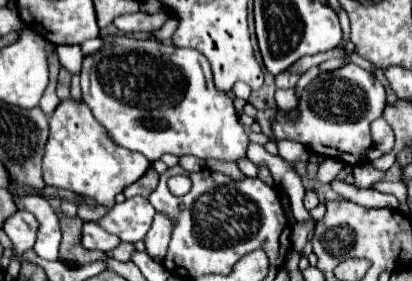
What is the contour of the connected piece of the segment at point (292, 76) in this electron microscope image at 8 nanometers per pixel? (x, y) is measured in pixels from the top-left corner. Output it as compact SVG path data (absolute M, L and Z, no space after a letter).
M329 50L329 52L323 52L323 54L315 54L315 56L305 56L301 60L297 60L289 70L285 70L283 74L275 76L275 82L277 82L277 88L295 88L297 80L301 78L303 72L307 72L311 66L317 66L325 60L331 60L331 58L345 58L345 50Z

